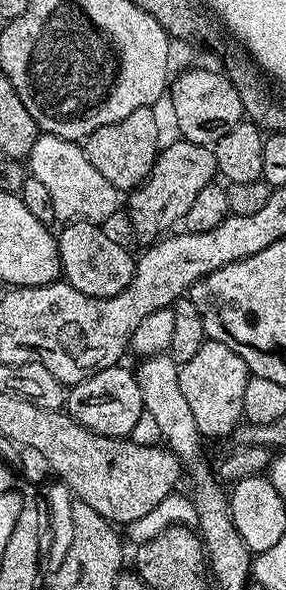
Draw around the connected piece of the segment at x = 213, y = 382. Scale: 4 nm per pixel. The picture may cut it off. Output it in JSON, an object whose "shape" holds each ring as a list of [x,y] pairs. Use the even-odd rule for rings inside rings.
{"shape":[[[207,339],[203,347],[195,353],[192,361],[181,364],[178,372],[180,389],[192,409],[196,429],[207,440],[233,436],[243,422],[244,387],[248,385],[251,373],[244,361],[228,345],[215,339]]]}

